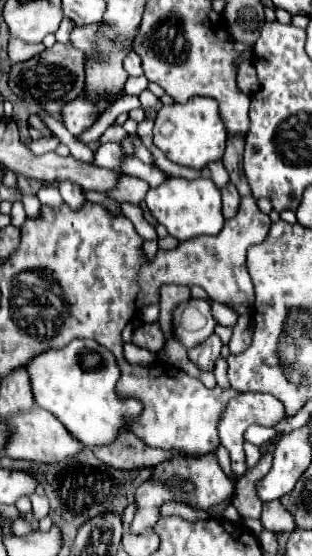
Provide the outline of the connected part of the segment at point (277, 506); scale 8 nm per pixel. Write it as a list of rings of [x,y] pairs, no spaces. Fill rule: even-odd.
[[[279,501],[263,503],[261,525],[263,525],[263,529],[273,531],[273,533],[291,533],[295,529],[293,515]]]

